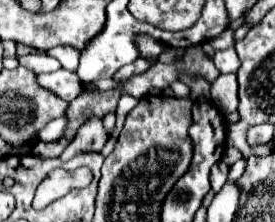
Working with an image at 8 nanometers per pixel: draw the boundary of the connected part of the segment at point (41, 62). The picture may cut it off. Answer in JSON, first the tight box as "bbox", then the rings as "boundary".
{"bbox":[19,52,61,74],"boundary":[[[31,52],[27,56],[21,56],[19,58],[19,64],[25,66],[27,70],[35,72],[35,74],[41,74],[41,72],[55,72],[61,68],[59,60],[55,60],[53,56],[45,54],[45,52]]]}

